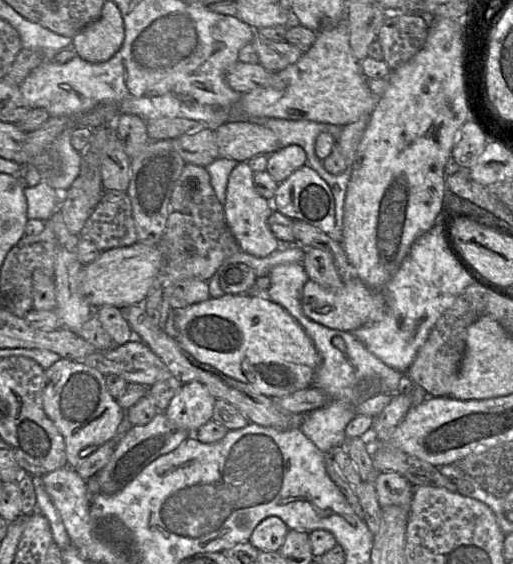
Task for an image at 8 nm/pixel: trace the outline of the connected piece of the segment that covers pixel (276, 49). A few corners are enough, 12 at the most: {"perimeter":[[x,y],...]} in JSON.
{"perimeter":[[257,30],[251,43],[259,63],[278,72],[304,54],[297,46],[266,39]]}

